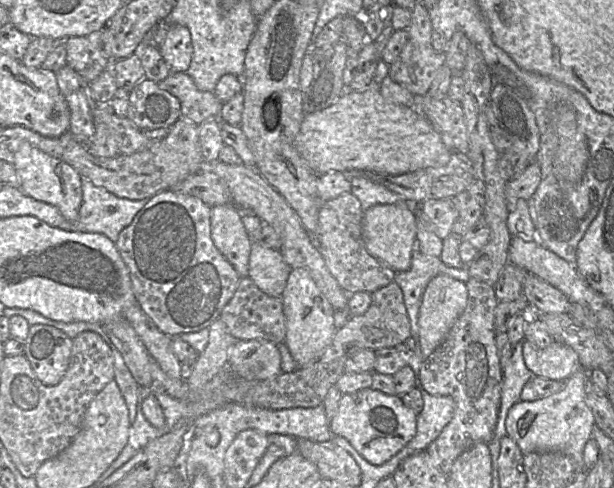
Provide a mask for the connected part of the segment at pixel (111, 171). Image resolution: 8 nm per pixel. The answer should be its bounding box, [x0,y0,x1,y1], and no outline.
[61,117,205,200]

